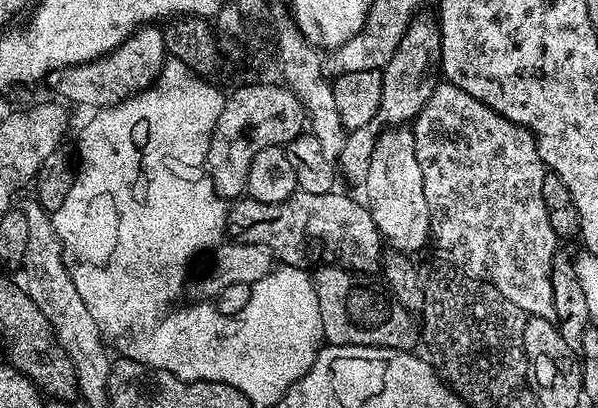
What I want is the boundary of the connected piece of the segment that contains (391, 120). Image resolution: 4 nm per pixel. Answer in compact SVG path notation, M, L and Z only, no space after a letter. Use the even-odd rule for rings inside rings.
M415 17L410 27L404 32L392 60L382 70L382 87L380 88L380 108L376 116L364 128L356 128L347 133L344 148L340 148L340 156L336 160L337 169L351 182L361 187L368 176L368 164L372 162L372 152L376 148L378 135L387 128L398 128L403 124L413 123L418 113L428 104L428 96L432 96L435 88L430 78L430 69L439 65L442 56L442 37L438 31L438 23L433 17Z

